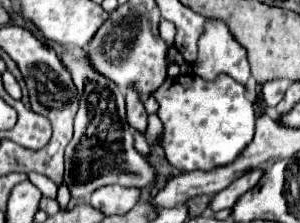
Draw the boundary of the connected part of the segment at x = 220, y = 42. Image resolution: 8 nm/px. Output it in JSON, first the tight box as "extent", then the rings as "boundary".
{"extent":[191,18,251,84],"boundary":[[[209,18],[205,22],[199,38],[199,54],[191,68],[205,80],[229,74],[239,84],[247,84],[251,76],[245,48],[233,38],[227,24],[219,18]]]}

